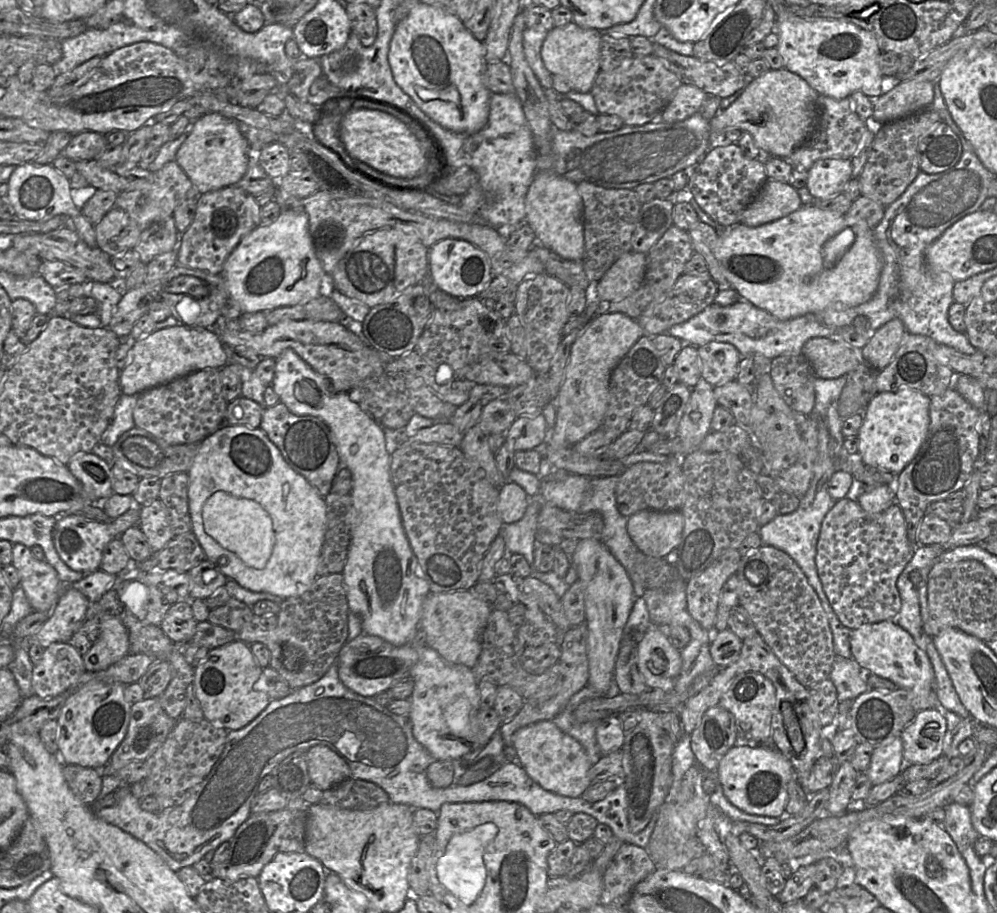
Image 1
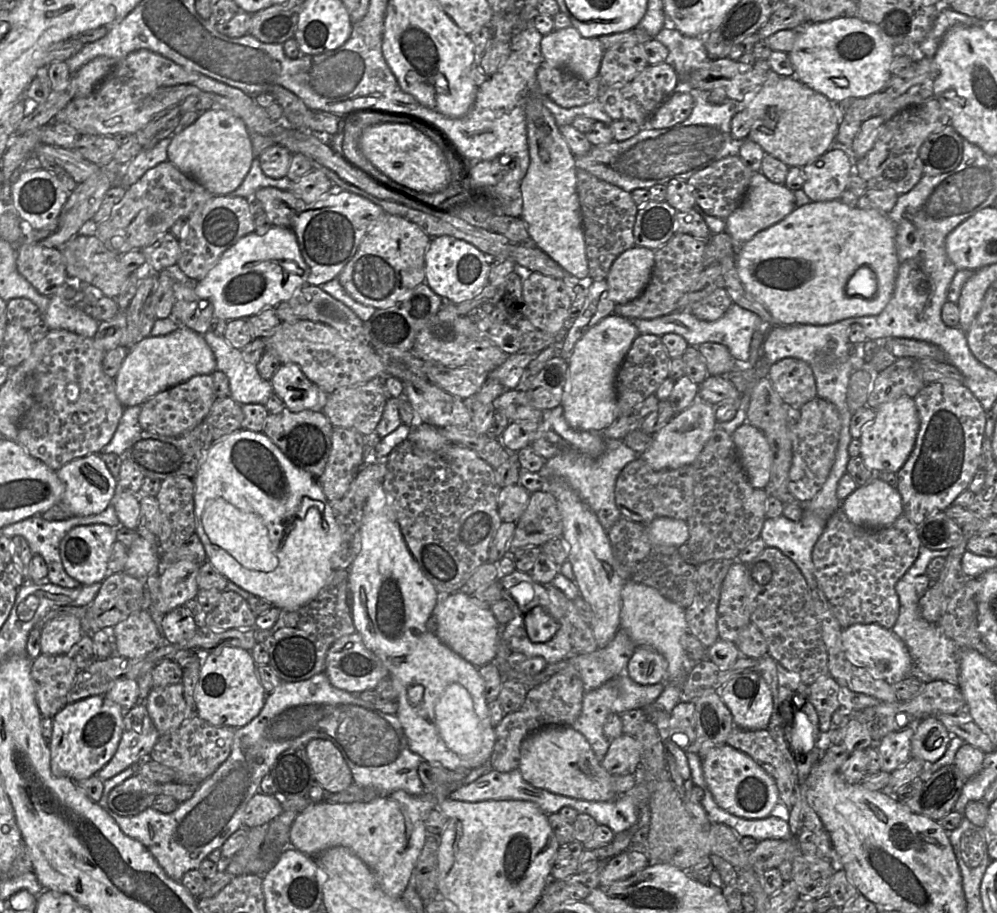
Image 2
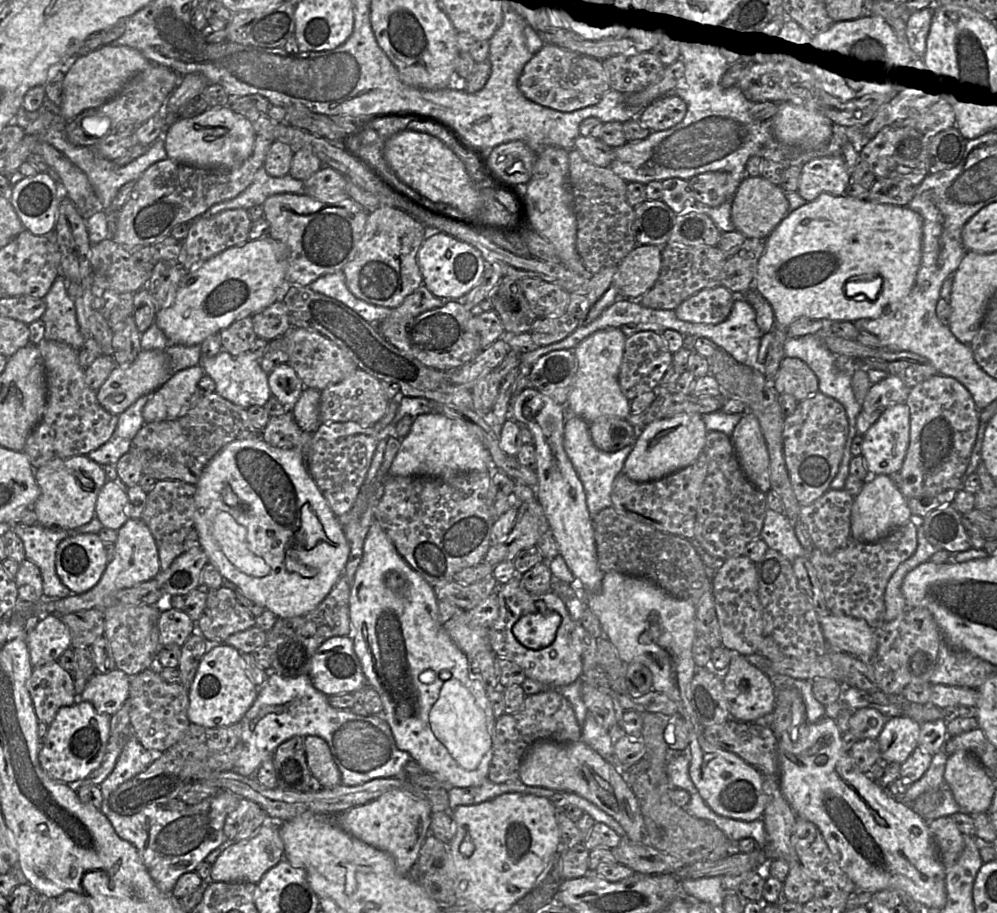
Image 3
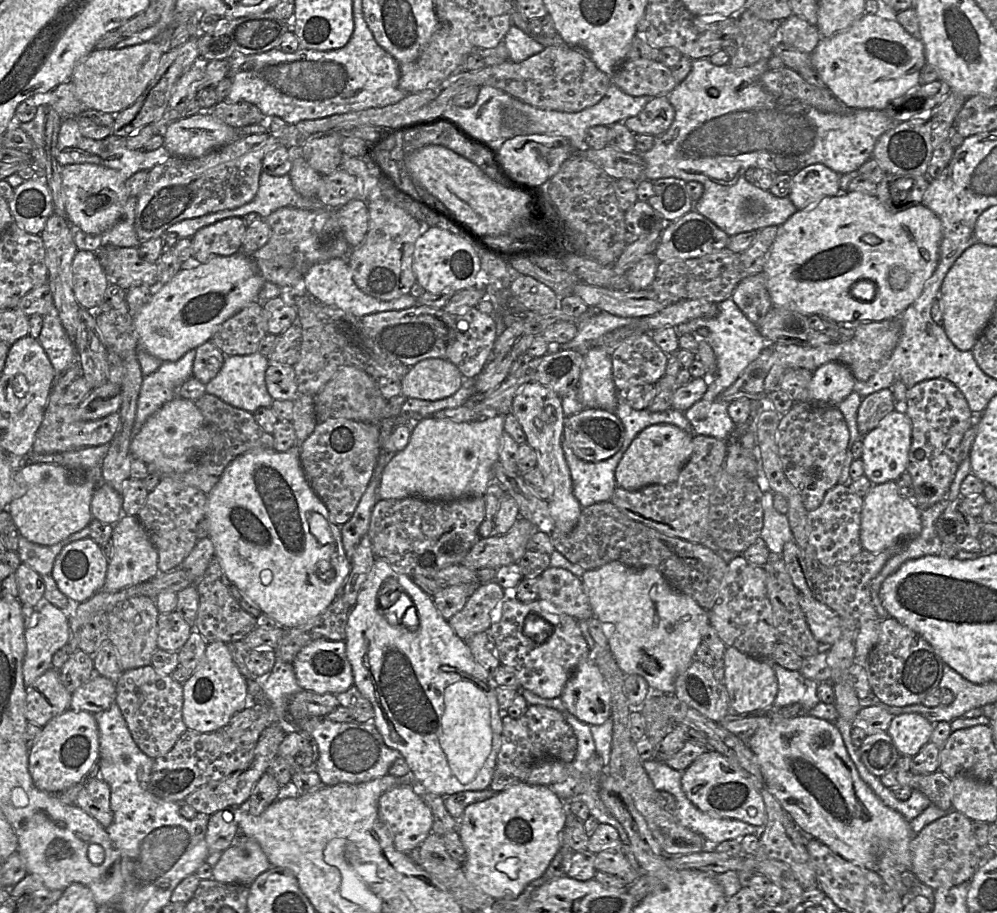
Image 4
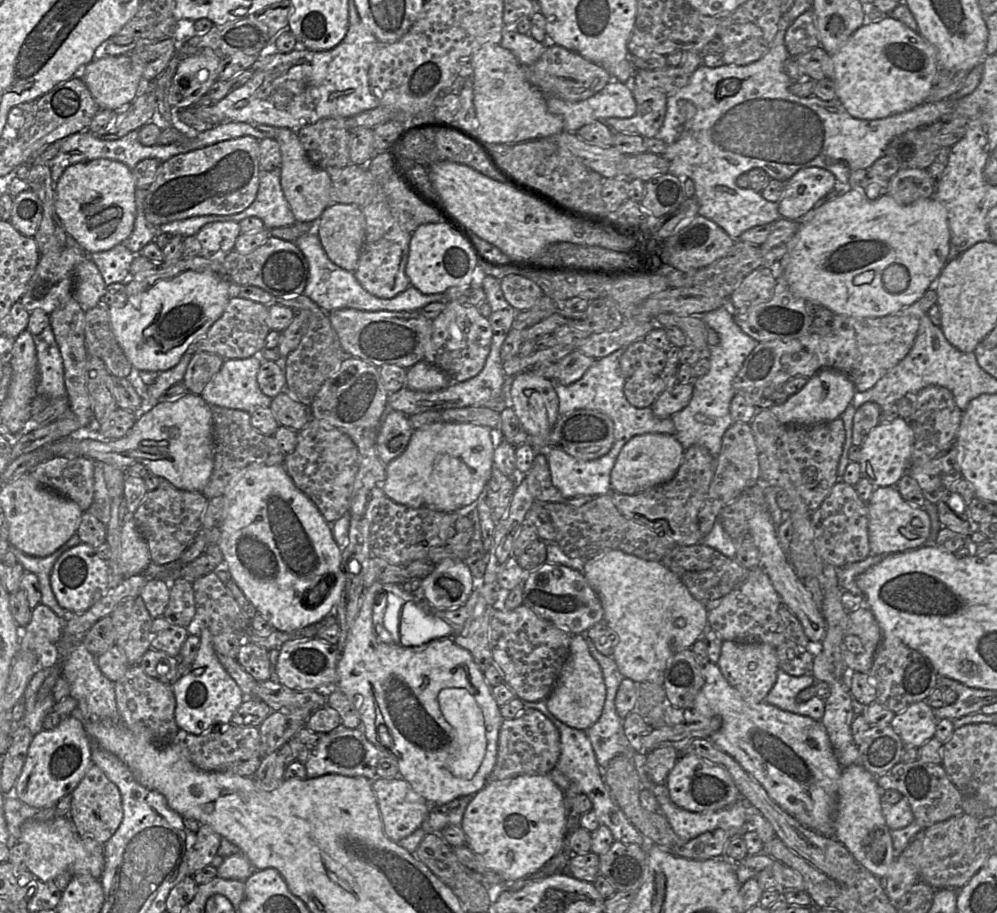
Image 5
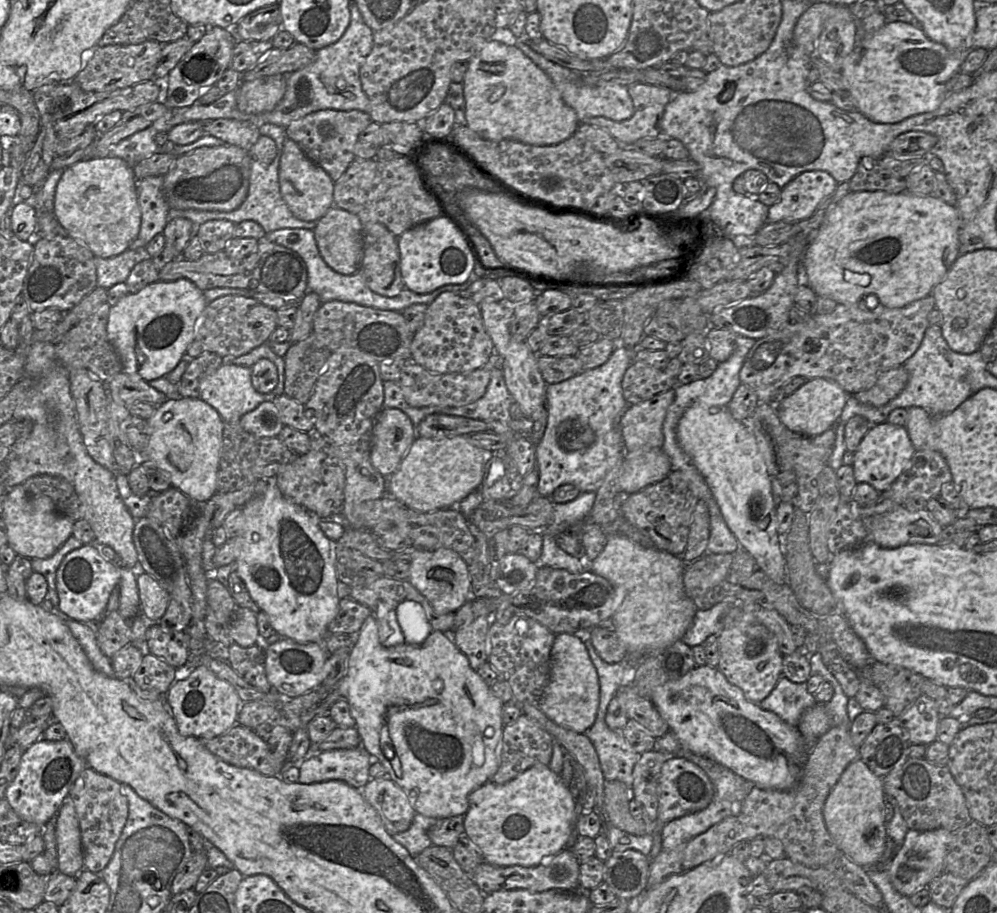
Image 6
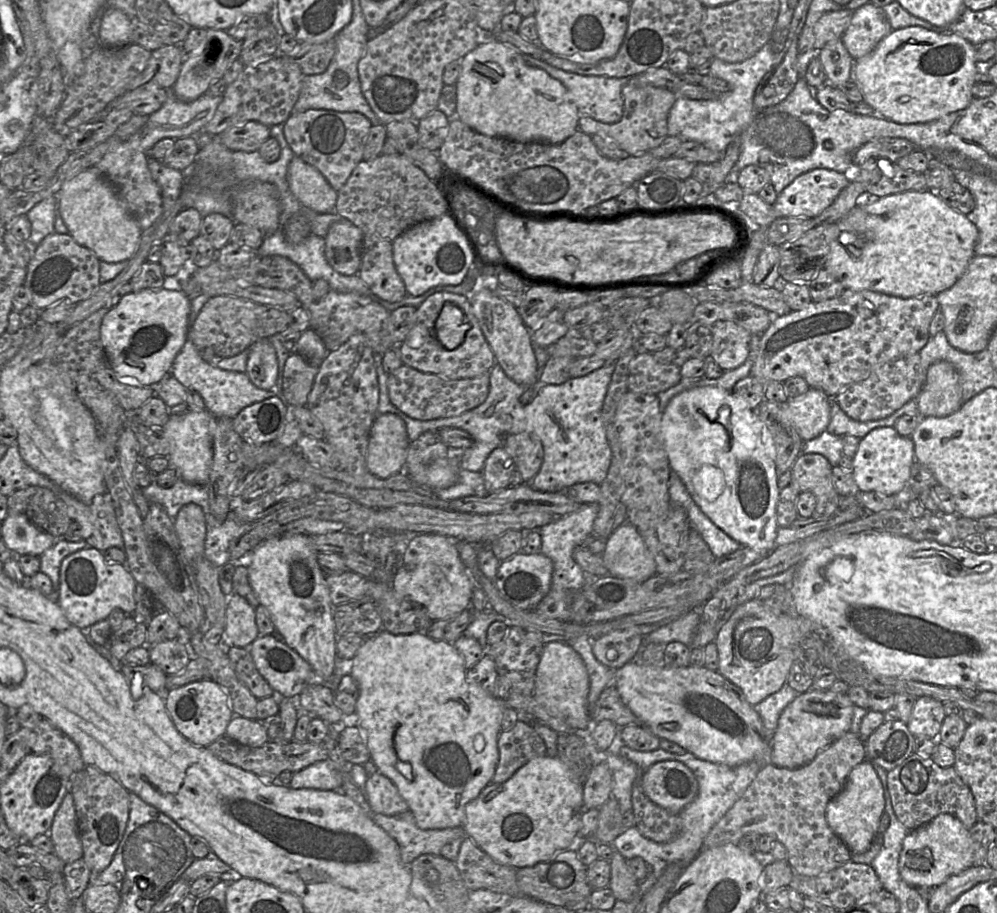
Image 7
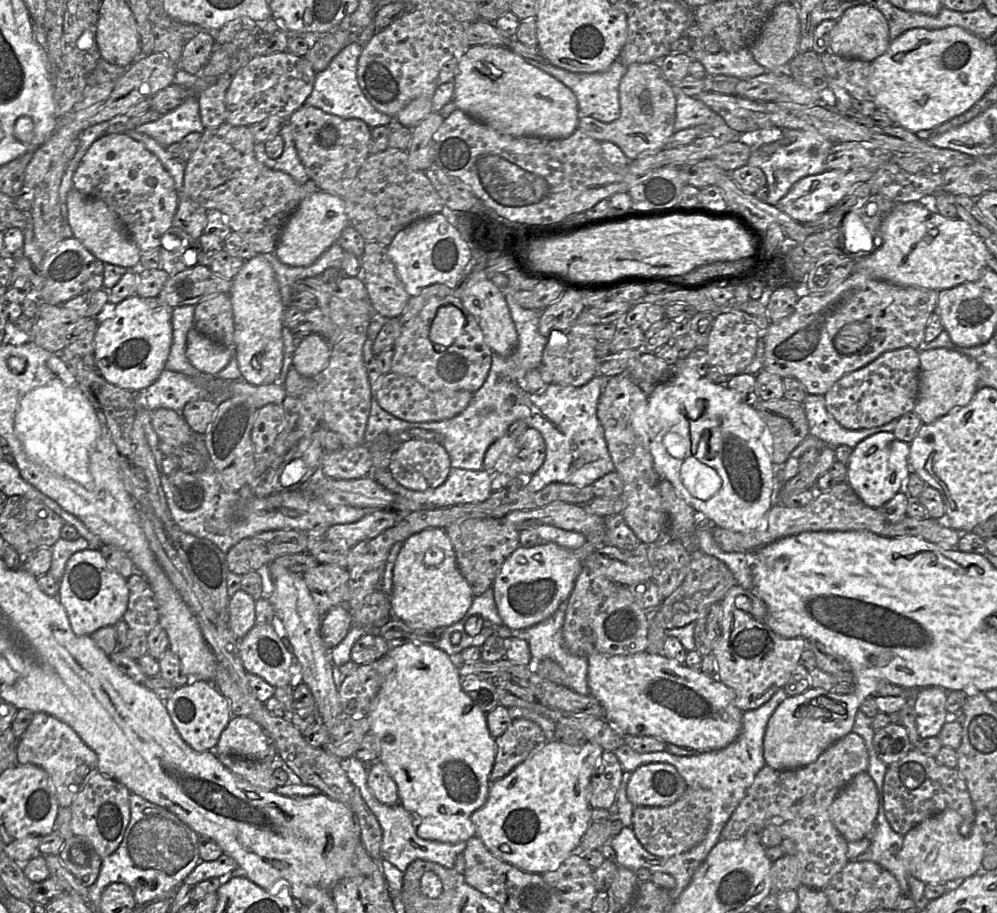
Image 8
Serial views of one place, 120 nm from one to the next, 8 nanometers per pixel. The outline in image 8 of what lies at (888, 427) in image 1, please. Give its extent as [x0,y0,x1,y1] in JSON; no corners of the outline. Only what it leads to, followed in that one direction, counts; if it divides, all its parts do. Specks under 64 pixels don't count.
[846,432,910,509]

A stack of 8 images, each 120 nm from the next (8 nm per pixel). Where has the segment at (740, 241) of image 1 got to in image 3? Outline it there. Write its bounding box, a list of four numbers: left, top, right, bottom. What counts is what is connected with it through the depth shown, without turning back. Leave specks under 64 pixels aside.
[754,193,923,383]

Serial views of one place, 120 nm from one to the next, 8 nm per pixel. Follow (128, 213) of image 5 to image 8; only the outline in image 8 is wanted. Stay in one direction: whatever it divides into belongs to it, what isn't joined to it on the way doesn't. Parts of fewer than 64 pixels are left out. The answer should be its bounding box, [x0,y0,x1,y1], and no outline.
[67,188,141,269]

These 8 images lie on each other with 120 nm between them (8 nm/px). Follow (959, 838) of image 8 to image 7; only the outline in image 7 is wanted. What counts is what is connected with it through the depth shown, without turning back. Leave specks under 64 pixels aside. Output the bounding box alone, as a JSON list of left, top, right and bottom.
[898,813,973,887]

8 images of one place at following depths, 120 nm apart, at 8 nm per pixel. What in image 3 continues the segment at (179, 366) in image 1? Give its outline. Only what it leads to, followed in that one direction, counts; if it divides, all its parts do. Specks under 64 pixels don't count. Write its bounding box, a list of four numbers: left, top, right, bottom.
[96,350,170,414]

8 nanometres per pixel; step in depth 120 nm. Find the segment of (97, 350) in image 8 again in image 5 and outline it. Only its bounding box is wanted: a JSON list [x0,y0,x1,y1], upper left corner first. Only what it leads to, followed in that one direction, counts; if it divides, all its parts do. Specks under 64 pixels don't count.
[109,270,230,371]

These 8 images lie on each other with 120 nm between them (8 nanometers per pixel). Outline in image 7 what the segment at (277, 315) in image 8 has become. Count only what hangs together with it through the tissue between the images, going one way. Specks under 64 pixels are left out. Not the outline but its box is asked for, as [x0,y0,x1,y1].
[246,338,278,390]

